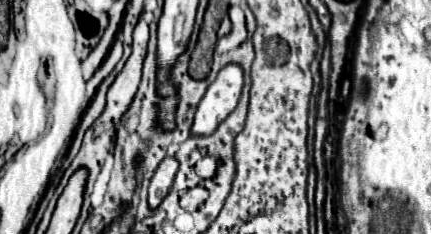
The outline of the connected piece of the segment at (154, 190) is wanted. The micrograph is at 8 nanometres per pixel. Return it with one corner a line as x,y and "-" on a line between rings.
165,156
161,160
161,164
155,170
151,184
149,184
149,206
151,208
157,208
161,204
161,200
167,196
167,192
173,184
173,178
177,174
177,168
179,168
179,162
175,156

